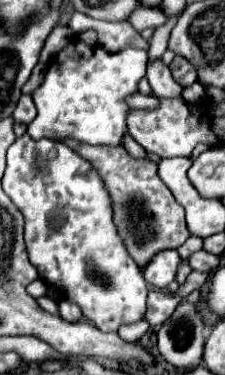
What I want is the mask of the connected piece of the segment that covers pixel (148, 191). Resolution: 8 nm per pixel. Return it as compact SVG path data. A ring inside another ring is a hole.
M63 137L61 143L69 145L77 155L87 159L99 173L113 203L113 223L117 227L117 233L123 239L133 261L139 265L139 269L145 269L157 253L177 249L187 241L189 229L185 227L185 211L175 201L167 185L159 179L157 163L149 159L135 159L121 145L93 147L73 141L69 137Z

